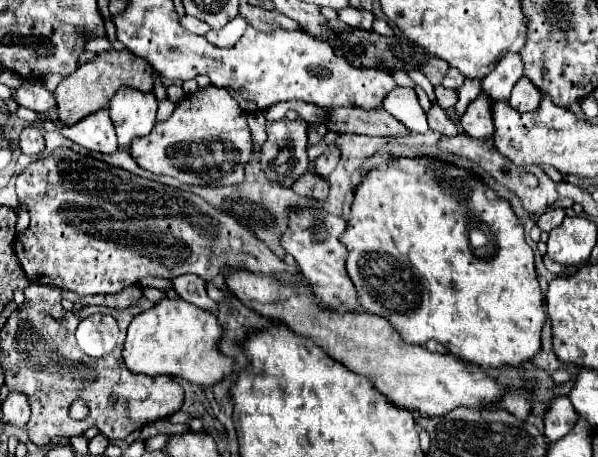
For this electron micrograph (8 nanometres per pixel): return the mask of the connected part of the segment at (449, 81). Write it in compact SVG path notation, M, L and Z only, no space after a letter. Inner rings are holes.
M449 68L449 70L447 70L447 76L443 78L443 86L445 86L445 88L453 88L453 90L455 90L455 88L461 88L463 82L465 82L465 78L463 78L461 72L457 72L455 68Z

